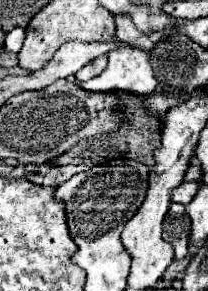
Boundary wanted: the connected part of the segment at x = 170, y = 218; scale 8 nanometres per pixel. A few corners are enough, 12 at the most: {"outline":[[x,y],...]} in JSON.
{"outline":[[171,203],[163,221],[163,239],[175,259],[187,257],[189,215]]}

